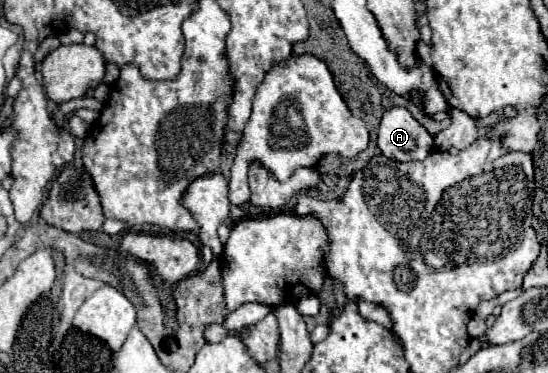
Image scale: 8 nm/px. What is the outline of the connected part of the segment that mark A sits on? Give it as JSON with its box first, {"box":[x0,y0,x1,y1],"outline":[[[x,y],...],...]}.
{"box":[379,108,433,162],"outline":[[[391,108],[383,114],[379,126],[379,150],[397,162],[425,160],[433,150],[429,132],[405,108]]]}

